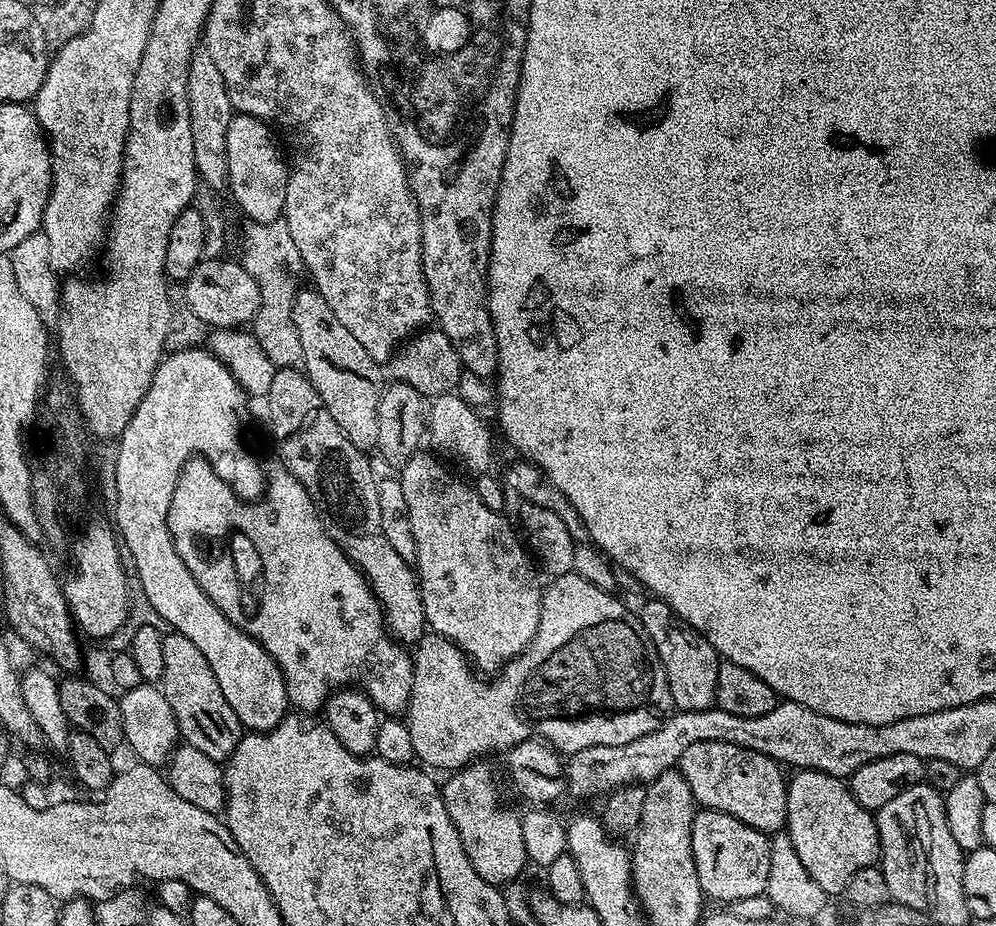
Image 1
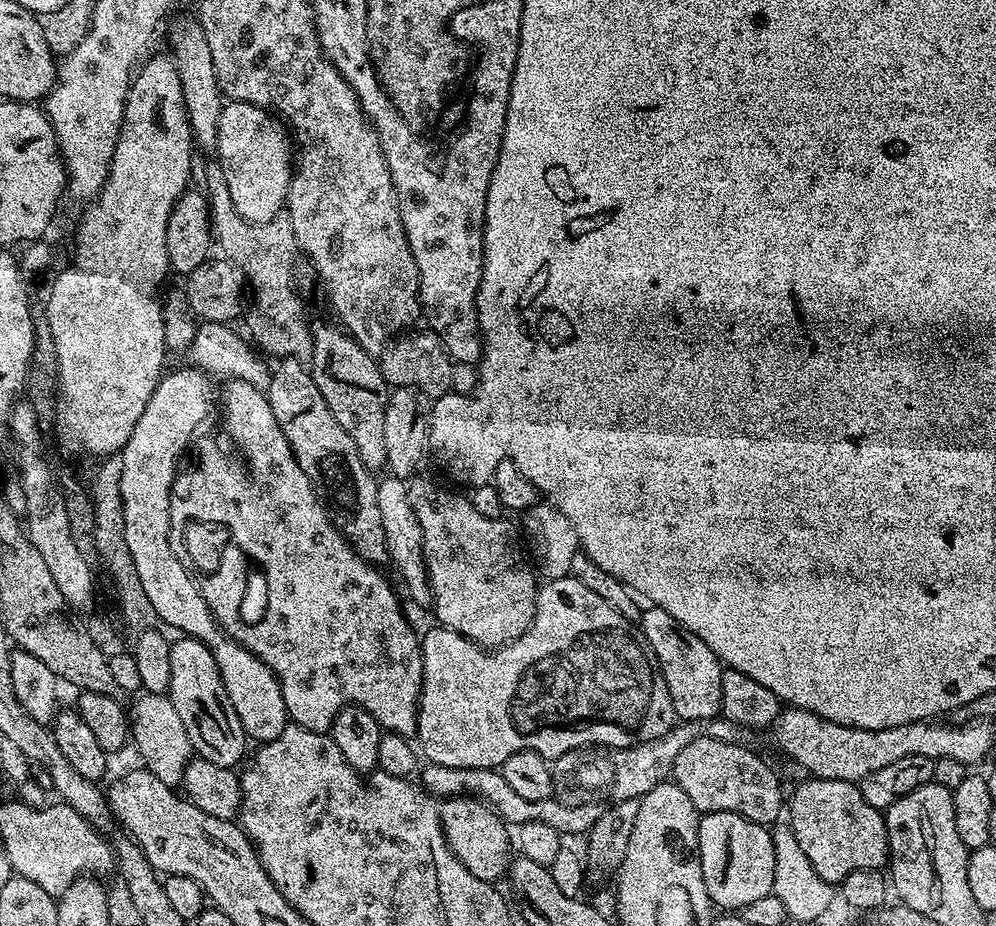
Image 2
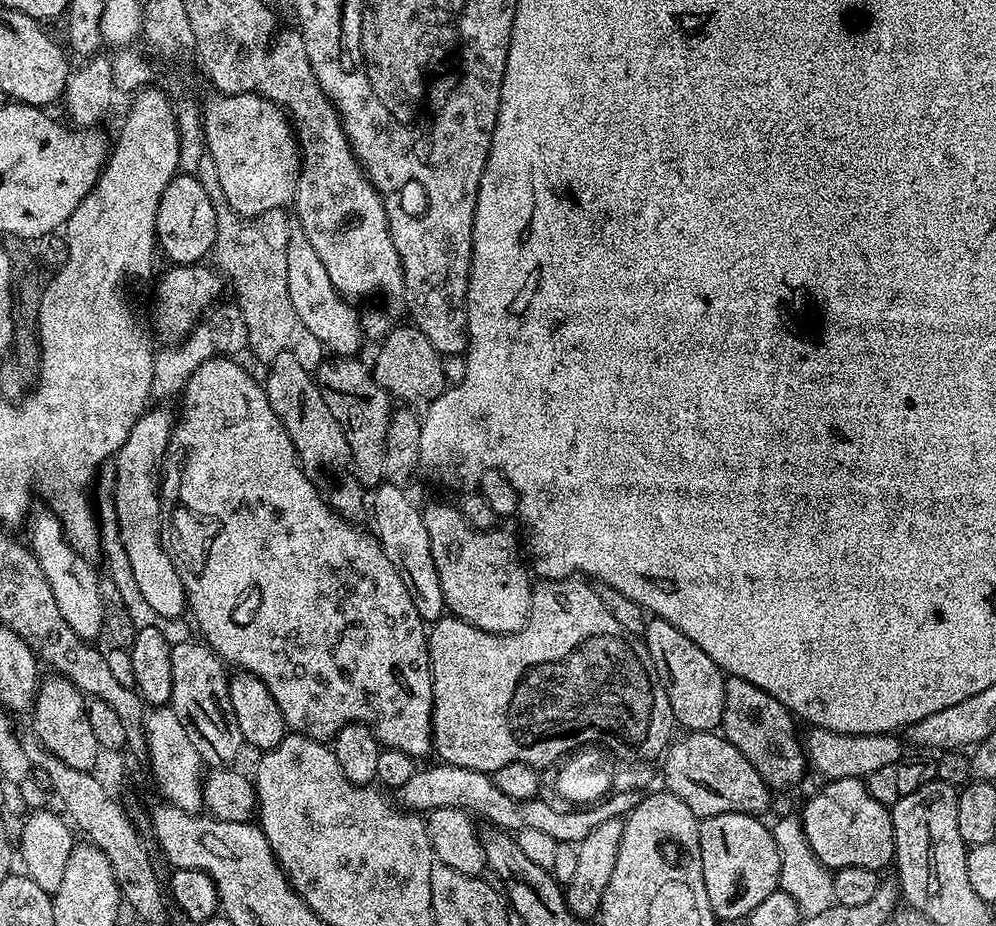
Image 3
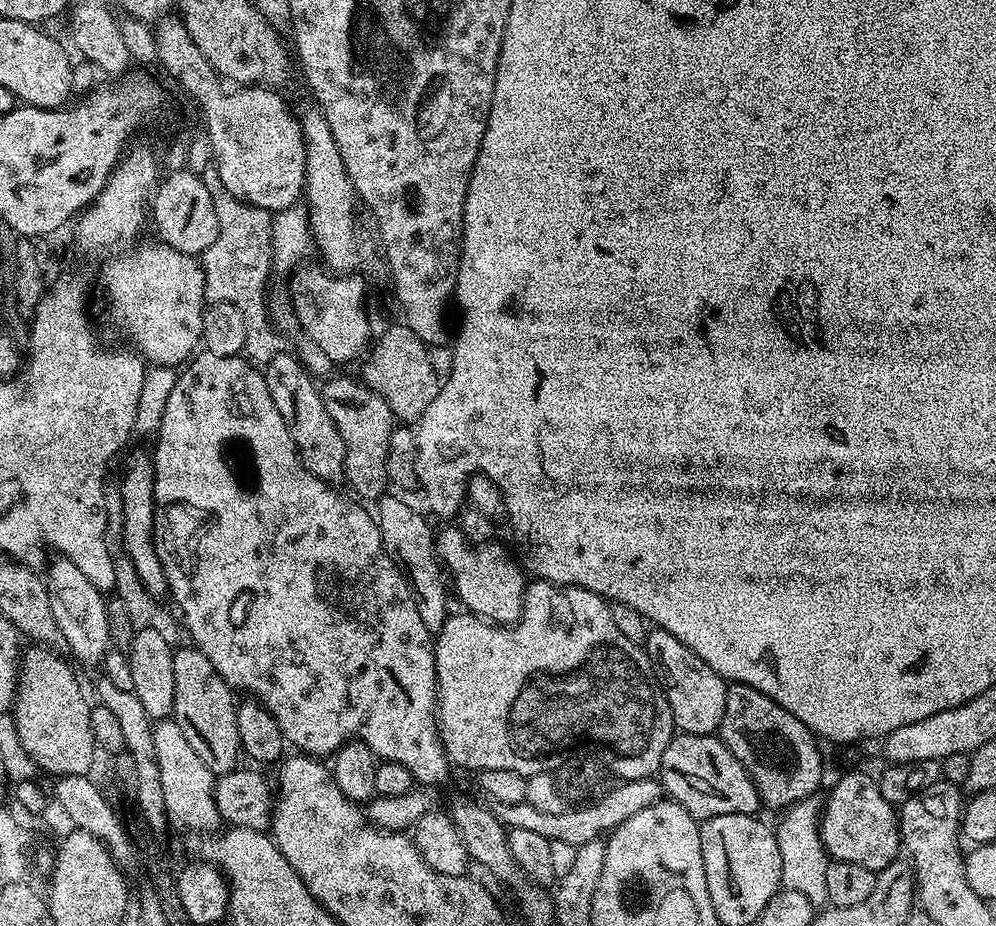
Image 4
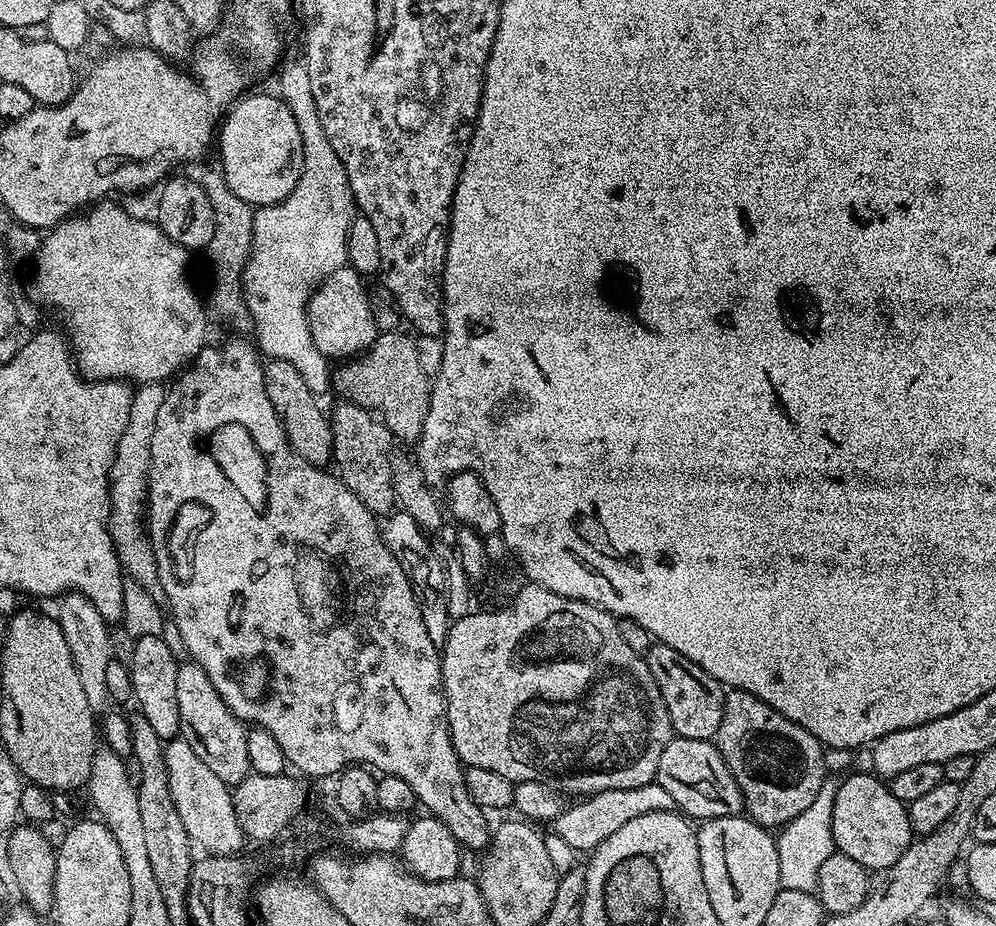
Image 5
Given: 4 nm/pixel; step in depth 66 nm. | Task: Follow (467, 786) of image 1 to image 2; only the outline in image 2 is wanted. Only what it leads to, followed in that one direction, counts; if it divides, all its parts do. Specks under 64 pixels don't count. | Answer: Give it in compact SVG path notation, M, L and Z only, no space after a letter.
M449 796L439 801L440 825L450 850L474 878L496 882L507 873L510 863L508 856L509 825L488 804L475 796Z

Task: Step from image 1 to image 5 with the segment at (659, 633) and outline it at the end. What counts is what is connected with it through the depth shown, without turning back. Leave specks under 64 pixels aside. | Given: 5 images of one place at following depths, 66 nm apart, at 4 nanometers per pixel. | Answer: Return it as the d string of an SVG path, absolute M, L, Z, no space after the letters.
M653 643L646 653L646 659L650 674L654 674L654 682L658 682L662 702L666 702L673 733L682 738L712 740L718 734L718 726L722 722L725 685L706 674L698 662L690 662L686 654L678 654L674 646Z

